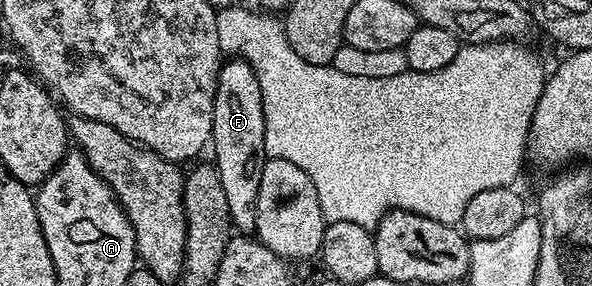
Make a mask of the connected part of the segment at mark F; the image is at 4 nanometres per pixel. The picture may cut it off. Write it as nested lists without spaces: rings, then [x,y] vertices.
[[[232,58],[220,65],[220,73],[216,79],[210,152],[216,155],[214,167],[220,175],[222,190],[226,190],[227,209],[230,210],[233,227],[244,234],[255,231],[258,186],[262,182],[266,159],[264,107],[258,78],[251,64],[243,58]]]

